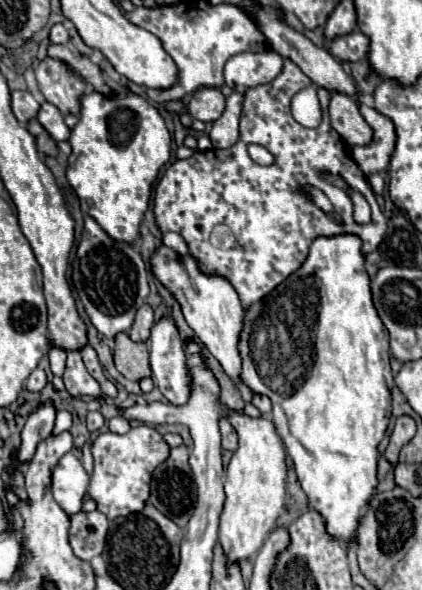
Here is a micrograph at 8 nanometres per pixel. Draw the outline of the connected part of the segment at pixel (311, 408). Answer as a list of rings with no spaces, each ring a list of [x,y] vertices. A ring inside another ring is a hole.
[[[356,235],[318,237],[310,245],[302,267],[270,295],[246,309],[238,351],[242,355],[240,383],[250,387],[252,393],[270,397],[274,425],[294,461],[310,507],[326,519],[328,535],[348,547],[356,541],[364,507],[378,485],[378,443],[384,439],[392,417],[390,393],[394,387],[388,331],[372,305],[370,277],[364,269],[360,239]]]

